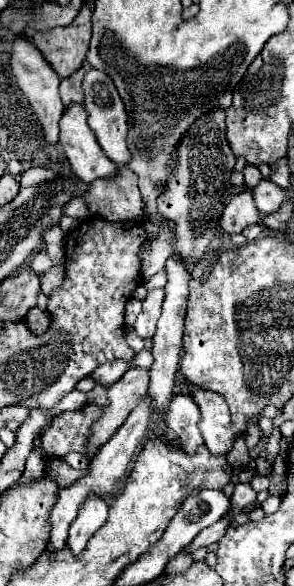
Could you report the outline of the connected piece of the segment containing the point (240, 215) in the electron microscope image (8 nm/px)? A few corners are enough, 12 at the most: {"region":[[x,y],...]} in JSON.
{"region":[[250,193],[234,195],[220,217],[228,235],[258,223]]}

